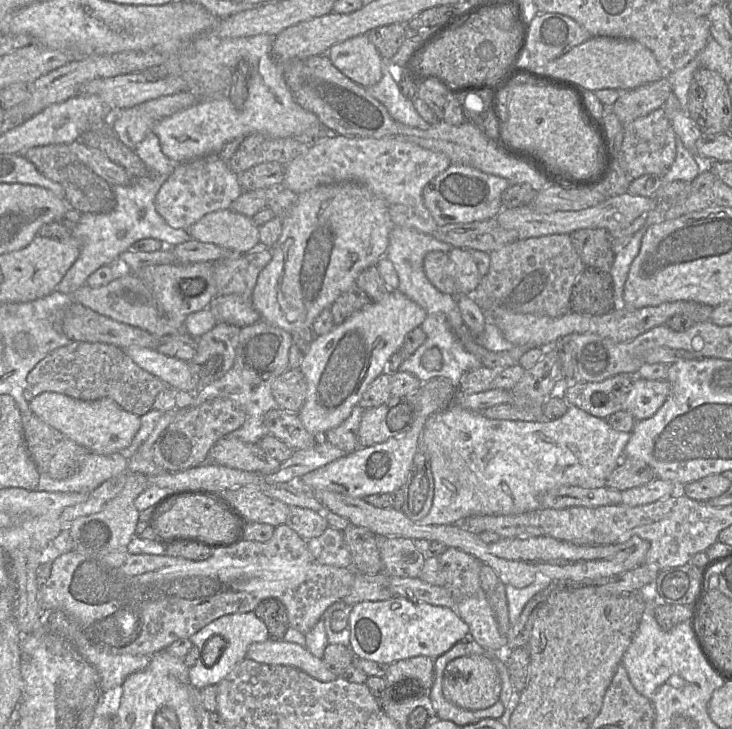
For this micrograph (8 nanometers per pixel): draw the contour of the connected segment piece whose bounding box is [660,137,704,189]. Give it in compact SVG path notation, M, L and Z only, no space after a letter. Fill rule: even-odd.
M677 137L675 160L669 170L660 177L660 189L672 181L684 181L690 184L703 168L701 160L688 151Z

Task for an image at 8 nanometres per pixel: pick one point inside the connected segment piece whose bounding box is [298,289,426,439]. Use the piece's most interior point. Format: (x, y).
(338, 367)

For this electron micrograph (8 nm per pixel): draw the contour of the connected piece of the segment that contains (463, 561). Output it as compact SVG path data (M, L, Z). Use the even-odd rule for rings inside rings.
M446 548L438 559L446 580L443 587L457 602L482 590L480 582L480 570L484 564L482 561L457 548Z

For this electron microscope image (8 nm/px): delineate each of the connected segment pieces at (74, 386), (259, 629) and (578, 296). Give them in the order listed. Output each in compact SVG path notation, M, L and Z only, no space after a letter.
M72 341L50 352L29 372L26 380L23 396L28 402L43 392L58 392L83 400L107 397L113 399L124 410L138 416L150 411L159 392L169 387L166 382L138 366L122 348L112 344L82 341Z
M254 612L228 614L212 621L190 637L192 645L198 647L201 654L189 669L191 684L199 690L206 686L218 685L246 658L250 645L268 639L270 634L267 626Z
M586 267L571 289L569 310L582 316L602 316L616 310L610 273Z

